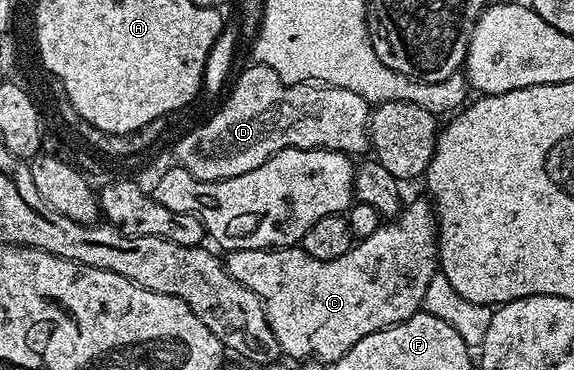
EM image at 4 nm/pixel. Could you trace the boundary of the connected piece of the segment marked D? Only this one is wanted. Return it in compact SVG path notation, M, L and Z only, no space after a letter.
M261 64L247 65L241 74L233 79L234 87L230 90L230 95L222 102L222 107L207 120L203 126L195 128L191 134L186 134L174 146L174 159L177 165L183 166L188 172L192 172L192 176L196 176L196 180L201 182L215 182L216 180L224 180L232 176L244 176L244 172L252 172L252 168L260 168L260 164L264 164L273 154L286 150L290 146L297 150L340 150L344 154L357 156L371 149L370 144L370 111L371 103L366 101L364 96L356 96L356 92L348 92L348 88L340 88L339 86L328 86L325 84L287 84L280 80L280 76L272 68Z

